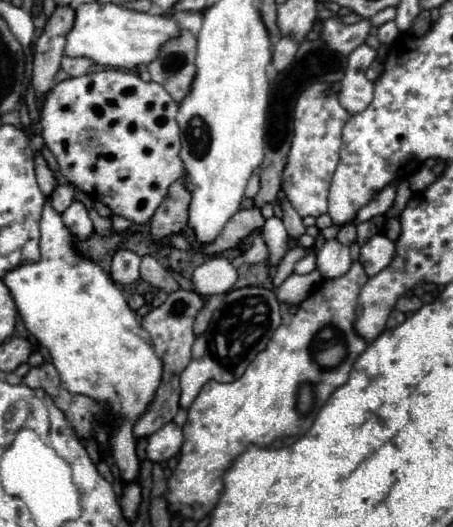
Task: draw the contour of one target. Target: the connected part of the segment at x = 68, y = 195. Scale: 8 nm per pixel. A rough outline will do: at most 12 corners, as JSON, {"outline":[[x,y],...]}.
{"outline":[[73,184],[55,186],[51,204],[63,212],[73,202]]}

